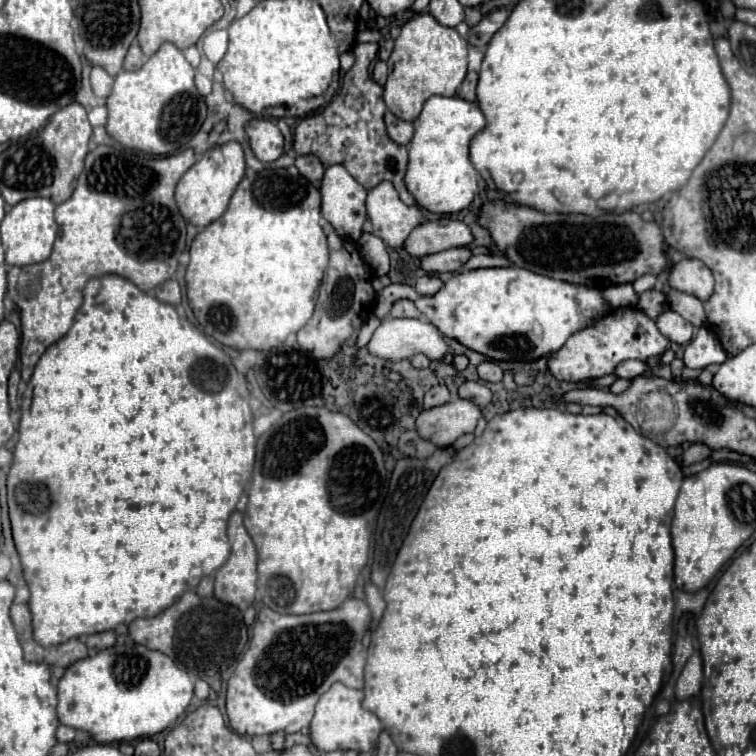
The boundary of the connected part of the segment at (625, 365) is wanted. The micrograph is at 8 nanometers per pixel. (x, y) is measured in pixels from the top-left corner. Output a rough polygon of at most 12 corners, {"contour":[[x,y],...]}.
{"contour":[[626,360],[616,368],[620,378],[648,372],[648,362]]}

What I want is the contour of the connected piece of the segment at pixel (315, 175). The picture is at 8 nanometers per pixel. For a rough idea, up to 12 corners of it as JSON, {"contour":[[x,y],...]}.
{"contour":[[296,156],[296,168],[308,180],[322,180],[316,156]]}

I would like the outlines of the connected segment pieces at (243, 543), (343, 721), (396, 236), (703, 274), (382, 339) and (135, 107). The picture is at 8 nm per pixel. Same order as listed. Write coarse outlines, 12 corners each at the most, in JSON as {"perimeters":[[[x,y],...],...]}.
{"perimeters":[[[240,512],[228,520],[232,554],[214,596],[238,610],[254,604],[256,548]],[[332,684],[310,738],[320,752],[368,752],[382,724],[362,690]],[[390,182],[368,190],[372,232],[390,248],[402,248],[420,224]],[[696,258],[674,264],[672,288],[706,302],[714,292],[710,268]],[[384,318],[368,352],[400,362],[448,354],[438,328],[418,318]],[[166,42],[122,70],[106,132],[170,154],[206,118],[194,68]]]}

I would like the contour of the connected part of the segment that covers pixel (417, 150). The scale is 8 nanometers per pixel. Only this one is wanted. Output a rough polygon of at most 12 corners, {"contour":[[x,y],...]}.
{"contour":[[432,96],[414,120],[406,188],[434,214],[468,208],[476,104]]}

